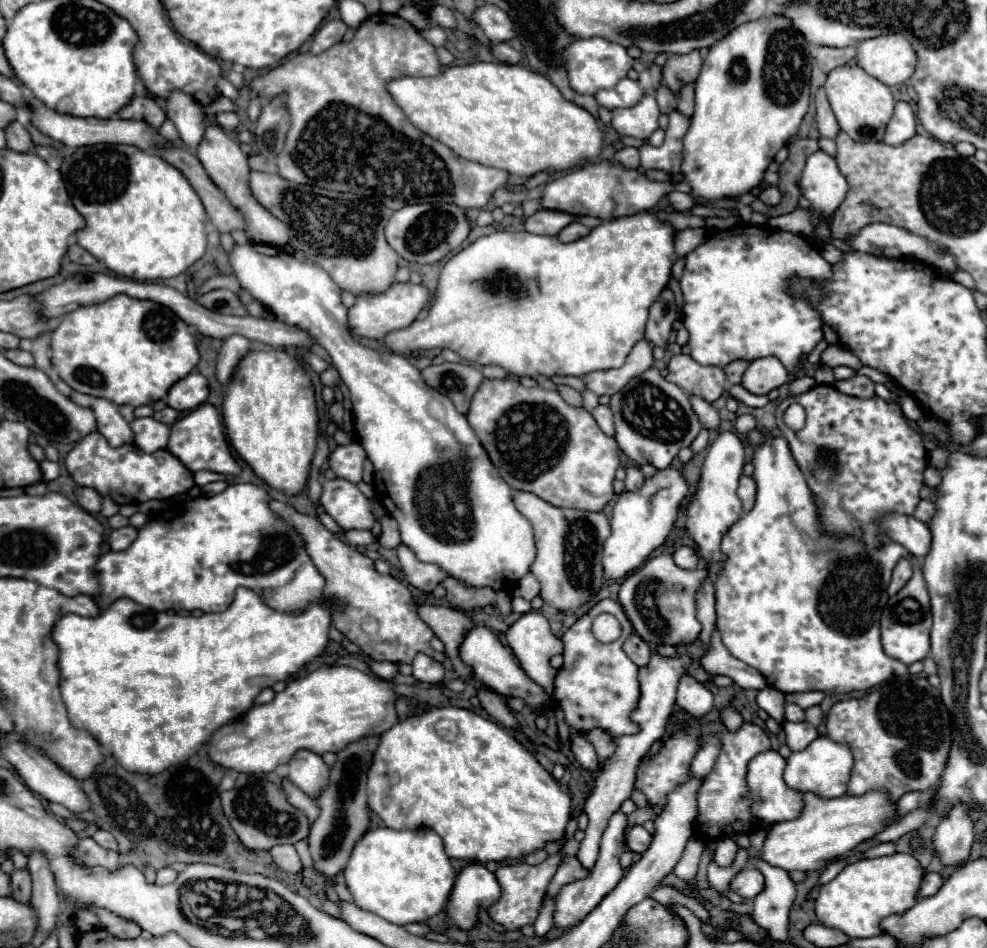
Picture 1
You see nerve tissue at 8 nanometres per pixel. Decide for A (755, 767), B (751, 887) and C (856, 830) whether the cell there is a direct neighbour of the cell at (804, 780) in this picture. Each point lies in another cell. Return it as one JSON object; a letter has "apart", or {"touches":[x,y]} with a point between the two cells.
{"A":{"touches":[785,782]},"B":"apart","C":{"touches":[823,798]}}

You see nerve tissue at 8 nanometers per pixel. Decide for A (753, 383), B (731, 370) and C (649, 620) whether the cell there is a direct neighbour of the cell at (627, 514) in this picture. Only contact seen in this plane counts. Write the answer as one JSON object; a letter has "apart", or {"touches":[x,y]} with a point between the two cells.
{"A":"apart","B":"apart","C":{"touches":[637,568]}}

